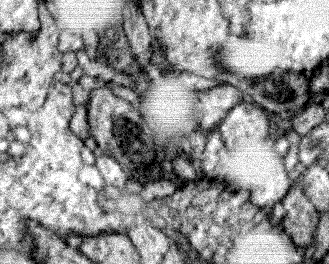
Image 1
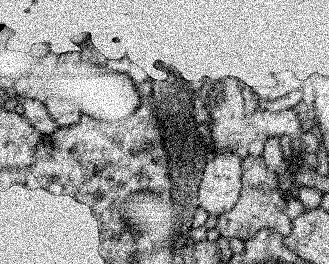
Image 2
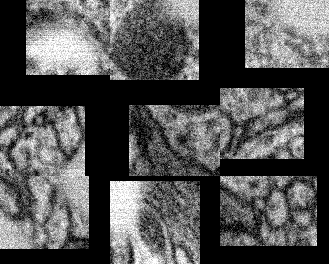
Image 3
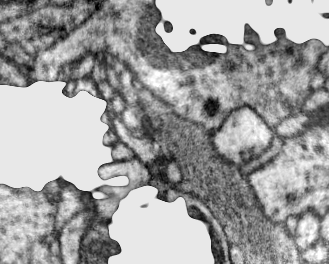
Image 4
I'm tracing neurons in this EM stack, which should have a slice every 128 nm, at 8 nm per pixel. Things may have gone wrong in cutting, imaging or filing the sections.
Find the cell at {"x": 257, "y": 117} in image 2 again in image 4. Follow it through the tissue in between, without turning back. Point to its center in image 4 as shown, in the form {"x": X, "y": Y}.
{"x": 70, "y": 236}

